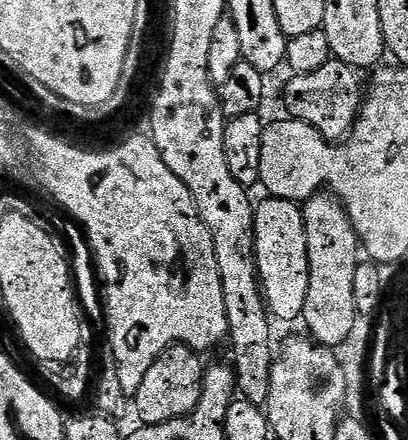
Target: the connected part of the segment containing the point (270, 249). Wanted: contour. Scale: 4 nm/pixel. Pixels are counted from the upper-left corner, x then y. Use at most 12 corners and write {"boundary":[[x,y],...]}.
{"boundary":[[255,203],[256,269],[277,323],[303,319],[301,203]]}

